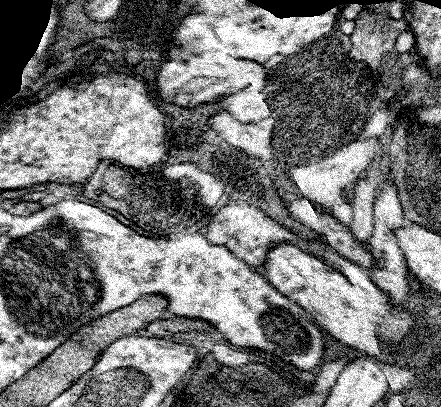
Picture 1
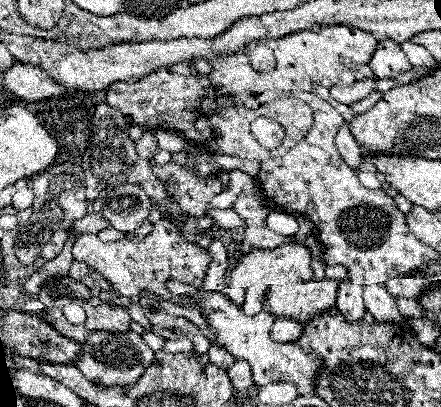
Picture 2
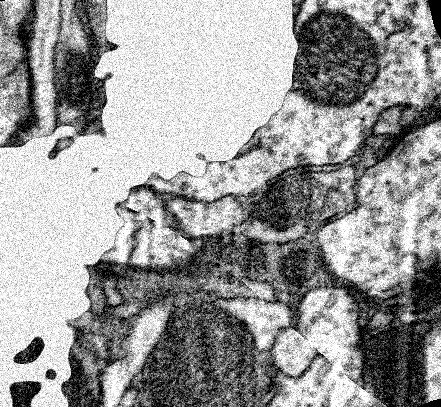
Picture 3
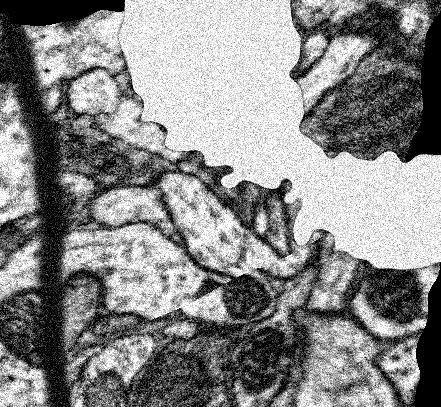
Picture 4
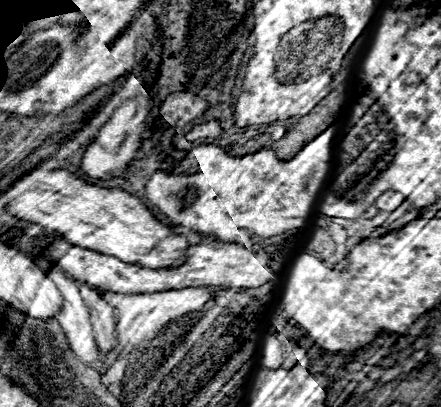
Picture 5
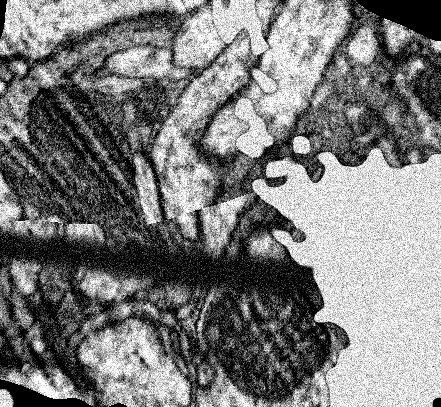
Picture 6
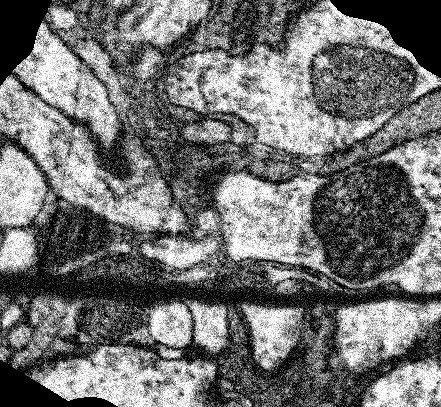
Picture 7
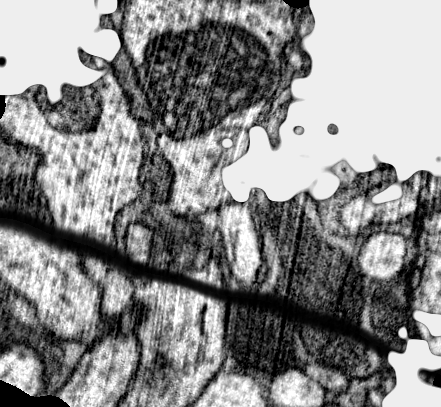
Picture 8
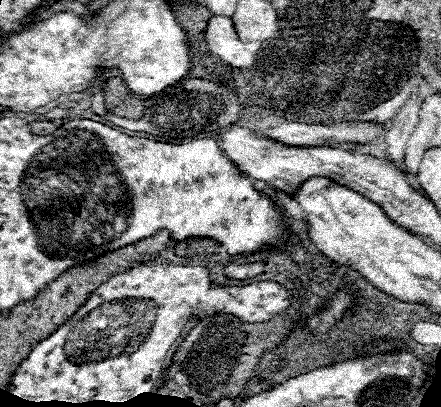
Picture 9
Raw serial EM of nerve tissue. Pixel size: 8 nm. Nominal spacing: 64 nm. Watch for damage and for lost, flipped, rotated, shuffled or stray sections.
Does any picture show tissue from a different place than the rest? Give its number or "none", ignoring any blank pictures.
2

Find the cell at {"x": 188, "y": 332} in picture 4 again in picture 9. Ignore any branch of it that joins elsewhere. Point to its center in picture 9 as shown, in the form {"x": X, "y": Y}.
{"x": 245, "y": 270}

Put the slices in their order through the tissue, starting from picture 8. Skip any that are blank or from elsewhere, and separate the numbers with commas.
8, 7, 6, 9, 5, 1, 3, 4

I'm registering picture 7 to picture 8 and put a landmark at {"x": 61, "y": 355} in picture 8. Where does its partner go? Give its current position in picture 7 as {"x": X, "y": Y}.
{"x": 76, "y": 32}

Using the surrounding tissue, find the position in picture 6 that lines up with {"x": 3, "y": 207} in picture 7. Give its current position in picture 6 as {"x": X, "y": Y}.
{"x": 183, "y": 35}

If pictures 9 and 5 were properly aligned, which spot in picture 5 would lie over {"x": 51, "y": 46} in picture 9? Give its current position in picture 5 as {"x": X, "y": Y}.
{"x": 401, "y": 294}

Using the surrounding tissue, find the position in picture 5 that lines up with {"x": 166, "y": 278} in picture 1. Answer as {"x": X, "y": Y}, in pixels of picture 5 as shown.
{"x": 284, "y": 187}

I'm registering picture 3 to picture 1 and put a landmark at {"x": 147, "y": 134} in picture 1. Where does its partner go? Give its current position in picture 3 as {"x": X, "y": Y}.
{"x": 333, "y": 252}

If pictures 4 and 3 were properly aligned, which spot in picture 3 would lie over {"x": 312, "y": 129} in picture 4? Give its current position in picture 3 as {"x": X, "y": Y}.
{"x": 84, "y": 358}

